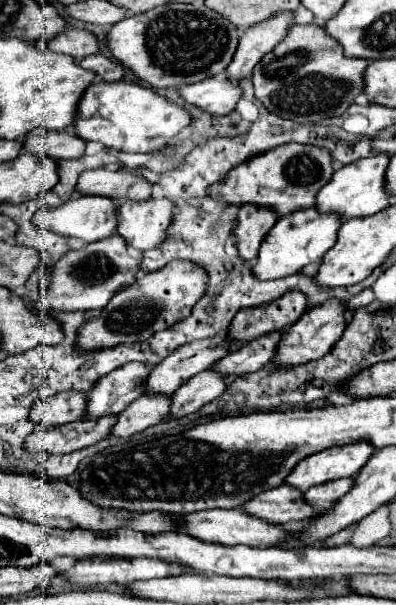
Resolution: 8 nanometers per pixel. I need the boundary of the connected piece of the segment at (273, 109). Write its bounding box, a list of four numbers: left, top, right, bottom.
[252,25,366,123]

